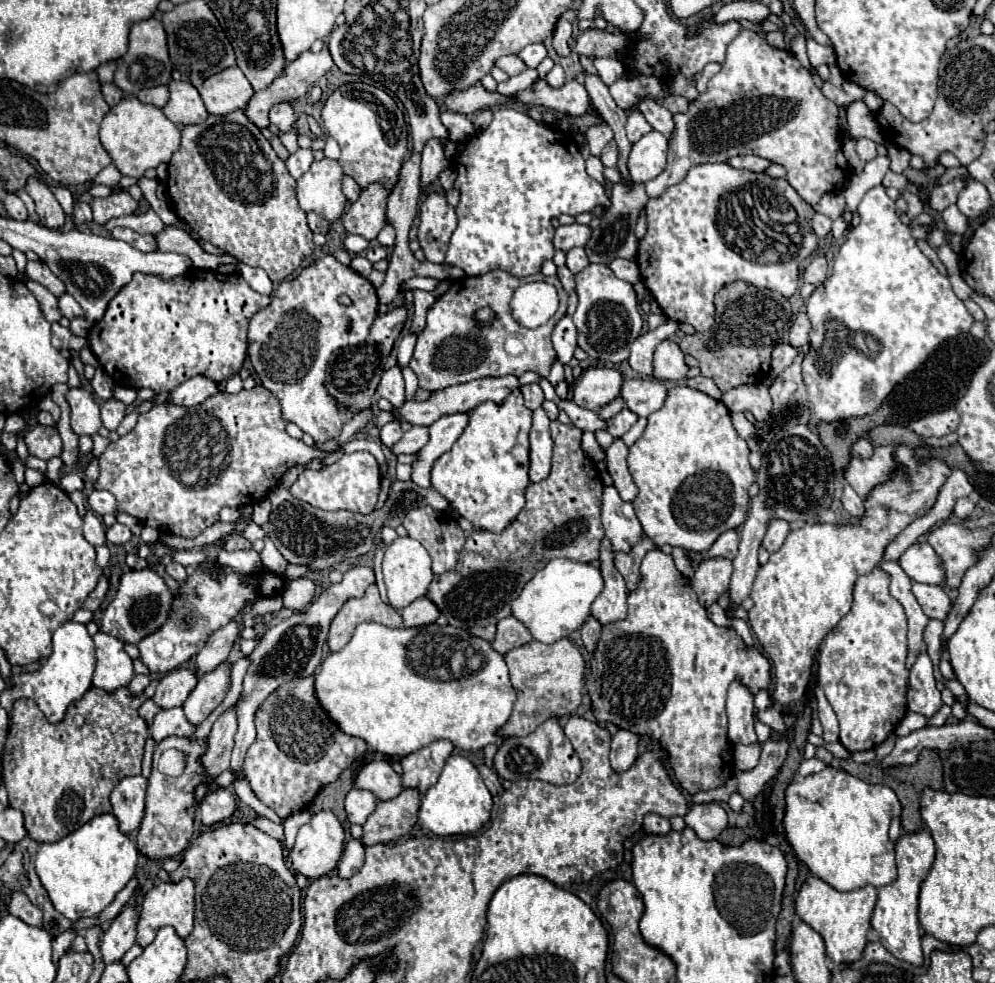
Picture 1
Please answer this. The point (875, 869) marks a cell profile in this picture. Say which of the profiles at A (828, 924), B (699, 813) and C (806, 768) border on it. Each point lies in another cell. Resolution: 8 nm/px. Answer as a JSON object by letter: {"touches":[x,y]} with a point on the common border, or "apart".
{"A":{"touches":[838,889]},"B":"apart","C":{"touches":[811,773]}}

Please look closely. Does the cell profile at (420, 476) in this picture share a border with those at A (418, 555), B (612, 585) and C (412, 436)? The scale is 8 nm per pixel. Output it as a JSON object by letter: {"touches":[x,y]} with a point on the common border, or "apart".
{"A":"apart","B":"apart","C":{"touches":[427,440]}}

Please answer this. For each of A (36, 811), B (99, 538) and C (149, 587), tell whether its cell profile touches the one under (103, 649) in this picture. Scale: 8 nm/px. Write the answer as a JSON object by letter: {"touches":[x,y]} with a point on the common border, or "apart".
{"A":{"touches":[105,689]},"B":"apart","C":{"touches":[112,635]}}

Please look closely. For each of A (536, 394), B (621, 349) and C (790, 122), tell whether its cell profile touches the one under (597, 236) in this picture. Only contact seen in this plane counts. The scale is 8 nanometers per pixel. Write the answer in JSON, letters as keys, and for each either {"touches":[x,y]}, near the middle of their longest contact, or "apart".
{"A":"apart","B":{"touches":[599,263]},"C":{"touches":[645,192]}}

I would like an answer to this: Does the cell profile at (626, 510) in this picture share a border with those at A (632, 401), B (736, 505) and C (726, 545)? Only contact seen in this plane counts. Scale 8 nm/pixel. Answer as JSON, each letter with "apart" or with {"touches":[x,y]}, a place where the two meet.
{"A":"apart","B":{"touches":[638,519]},"C":"apart"}

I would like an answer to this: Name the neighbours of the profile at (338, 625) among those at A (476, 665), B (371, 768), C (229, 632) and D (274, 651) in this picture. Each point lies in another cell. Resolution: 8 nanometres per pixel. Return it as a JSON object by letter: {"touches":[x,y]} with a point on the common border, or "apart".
{"A":{"touches":[355,628]},"B":"apart","C":"apart","D":{"touches":[340,609]}}

